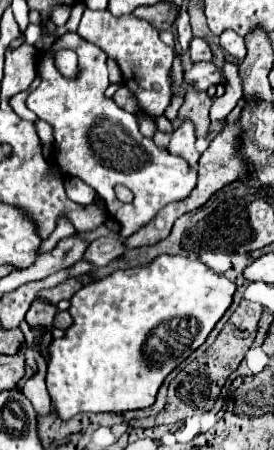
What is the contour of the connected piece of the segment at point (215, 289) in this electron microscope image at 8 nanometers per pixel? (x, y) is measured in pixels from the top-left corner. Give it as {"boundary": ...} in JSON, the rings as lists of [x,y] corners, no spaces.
{"boundary":[[[158,256],[148,266],[116,270],[114,274],[80,288],[72,296],[74,324],[66,336],[50,344],[46,386],[62,420],[80,412],[128,412],[148,408],[164,378],[204,344],[218,320],[232,304],[236,284],[210,270],[200,258]]]}

